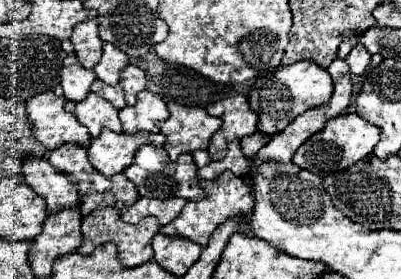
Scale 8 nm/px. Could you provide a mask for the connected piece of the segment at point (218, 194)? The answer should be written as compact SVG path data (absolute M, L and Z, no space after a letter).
M222 172L222 176L218 180L208 182L206 198L202 202L188 202L184 206L184 210L180 212L180 216L176 216L170 224L162 226L160 232L168 234L168 236L184 236L188 240L192 238L192 242L196 242L200 246L206 246L208 238L212 236L212 232L222 222L226 222L228 218L238 216L242 212L252 212L252 208L254 208L254 200L252 200L252 194L248 192L244 180L238 178L238 176L234 176L232 172Z

